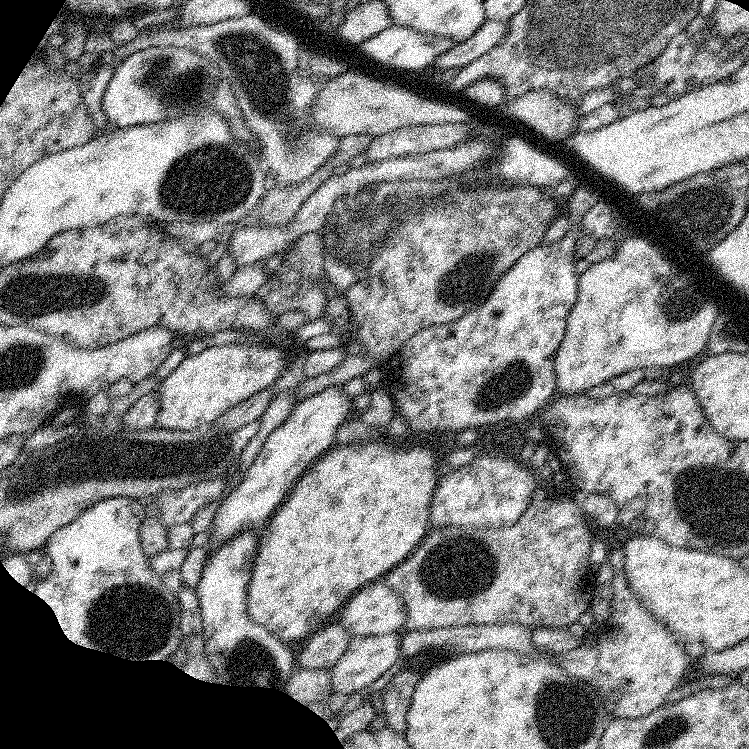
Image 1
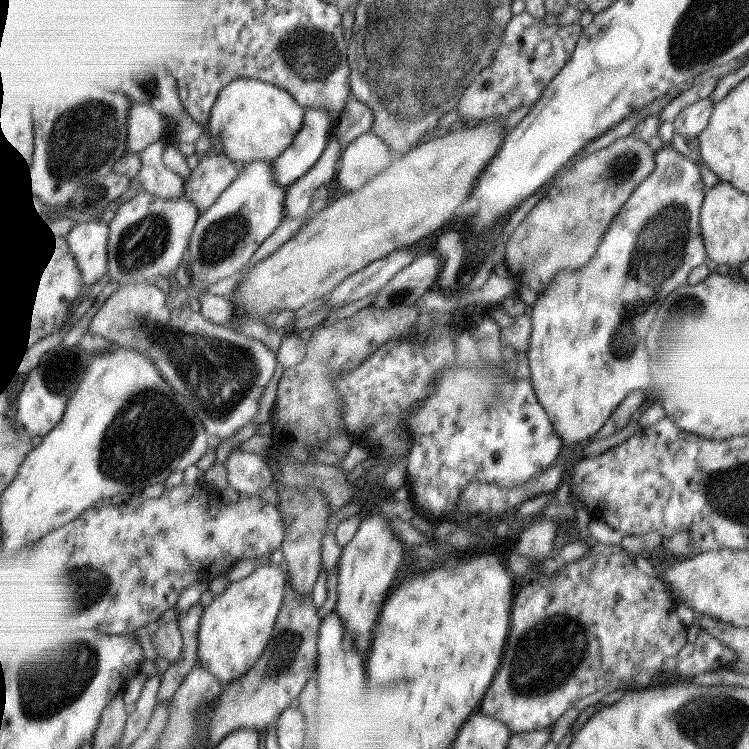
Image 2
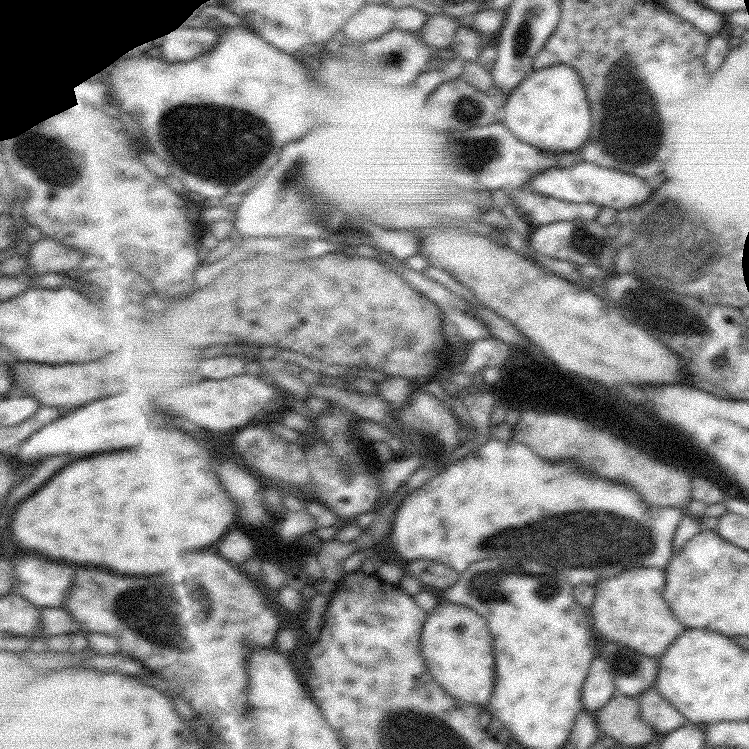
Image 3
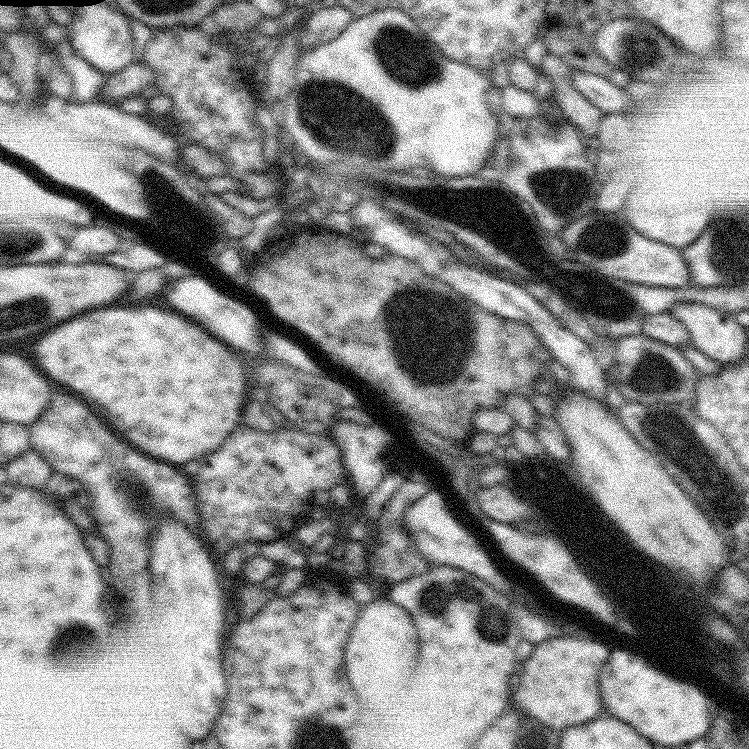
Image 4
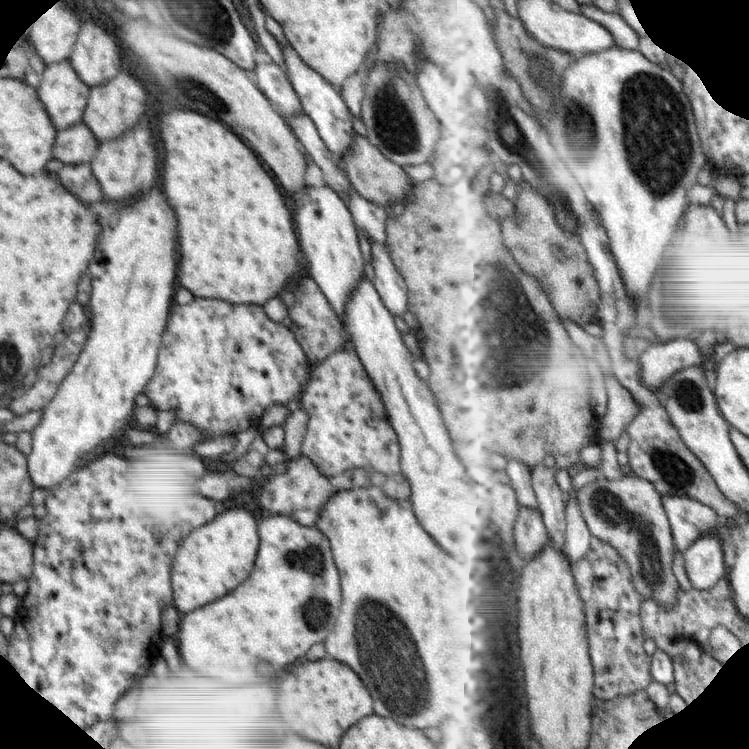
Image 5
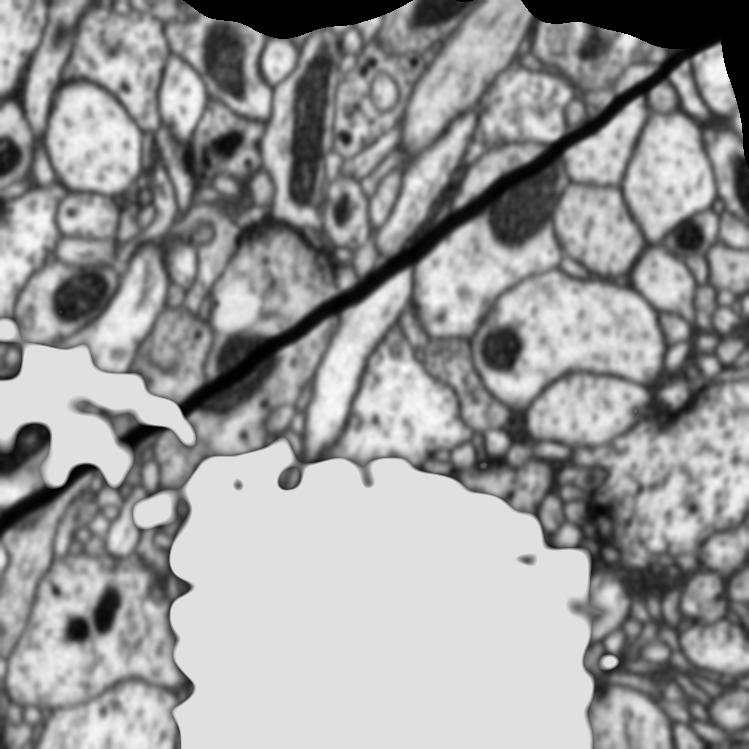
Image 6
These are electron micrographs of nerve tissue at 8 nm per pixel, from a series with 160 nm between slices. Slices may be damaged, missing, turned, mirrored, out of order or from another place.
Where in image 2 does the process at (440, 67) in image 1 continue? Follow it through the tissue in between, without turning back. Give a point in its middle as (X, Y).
(357, 120)

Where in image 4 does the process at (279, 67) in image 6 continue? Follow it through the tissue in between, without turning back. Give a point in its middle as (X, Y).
(716, 335)

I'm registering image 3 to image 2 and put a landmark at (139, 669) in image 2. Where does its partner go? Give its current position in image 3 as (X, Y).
(3, 255)

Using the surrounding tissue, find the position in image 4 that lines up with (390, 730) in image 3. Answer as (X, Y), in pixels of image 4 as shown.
(292, 712)

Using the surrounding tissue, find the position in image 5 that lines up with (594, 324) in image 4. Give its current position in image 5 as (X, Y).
(618, 439)

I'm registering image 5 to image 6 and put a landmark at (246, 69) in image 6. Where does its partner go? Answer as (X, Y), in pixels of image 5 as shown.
(719, 552)

